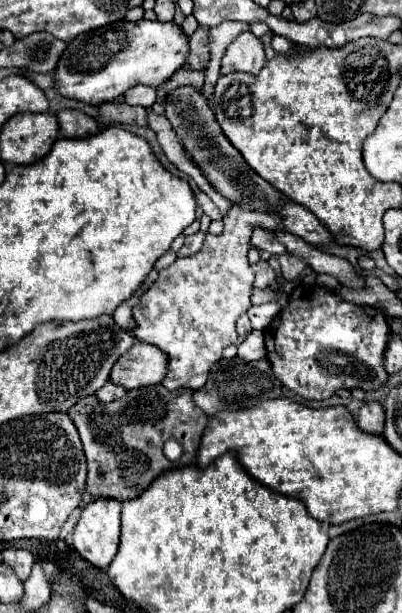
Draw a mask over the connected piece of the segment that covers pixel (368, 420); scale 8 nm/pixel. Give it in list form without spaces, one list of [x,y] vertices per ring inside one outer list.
[[[377,401],[365,403],[359,409],[357,425],[361,427],[361,431],[373,433],[373,435],[383,435],[383,427],[385,427],[385,409],[383,409],[383,405],[377,403]]]

